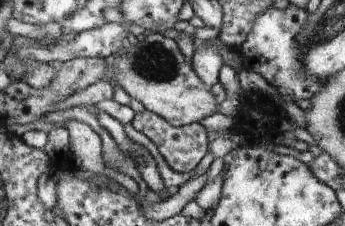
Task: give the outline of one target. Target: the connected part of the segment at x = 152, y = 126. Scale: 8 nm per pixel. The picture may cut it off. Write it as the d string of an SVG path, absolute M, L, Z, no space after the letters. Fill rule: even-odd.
M146 109L136 114L132 124L136 130L145 134L158 147L168 166L175 172L193 172L208 152L209 134L199 122L185 127L176 127L162 116Z

